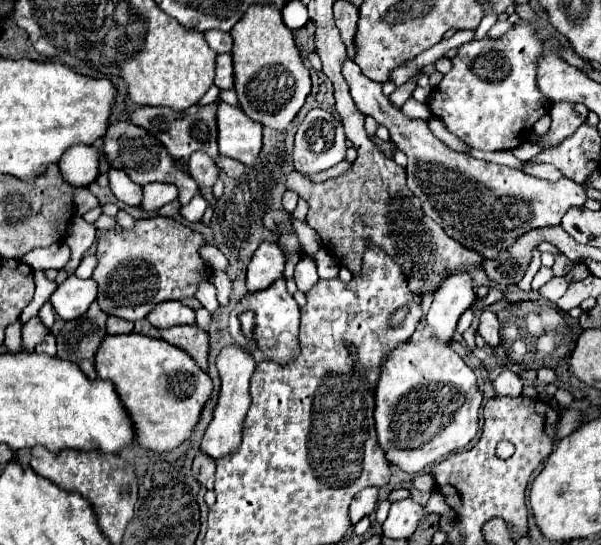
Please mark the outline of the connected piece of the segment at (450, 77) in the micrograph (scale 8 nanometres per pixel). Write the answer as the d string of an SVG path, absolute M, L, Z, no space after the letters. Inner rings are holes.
M521 21L519 25L511 27L499 39L481 39L469 41L461 45L457 57L453 57L453 69L443 77L439 87L429 97L429 109L435 117L441 117L447 129L463 139L469 147L481 151L501 151L501 149L515 149L529 139L533 123L549 111L547 99L539 93L535 83L535 65L541 53L541 41L535 37L535 27L531 23Z

